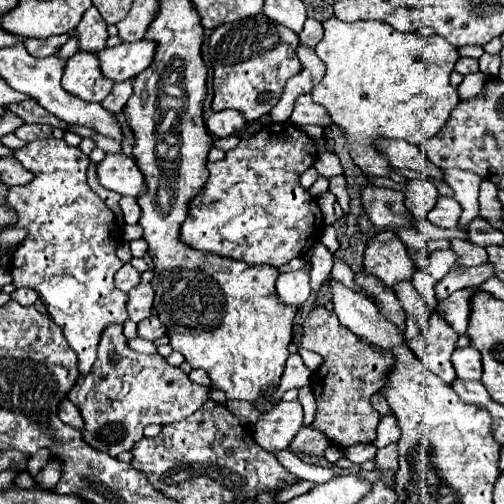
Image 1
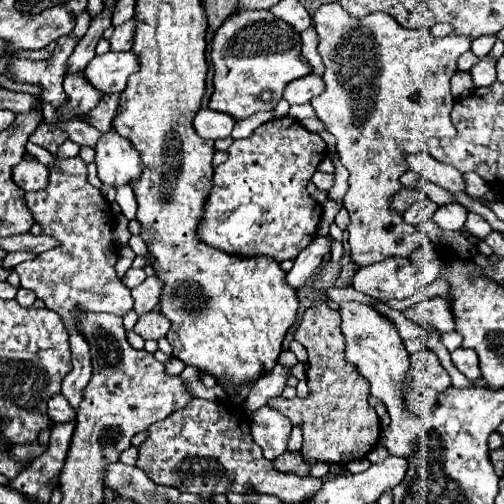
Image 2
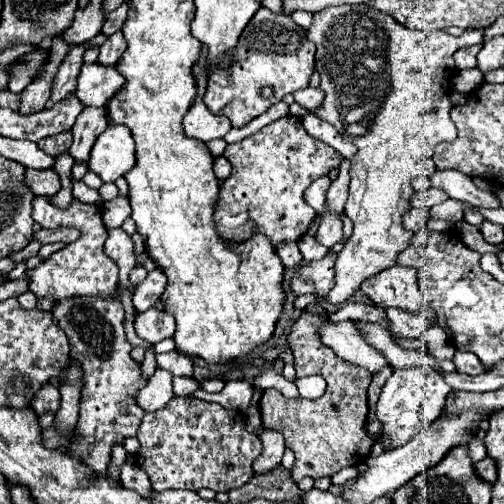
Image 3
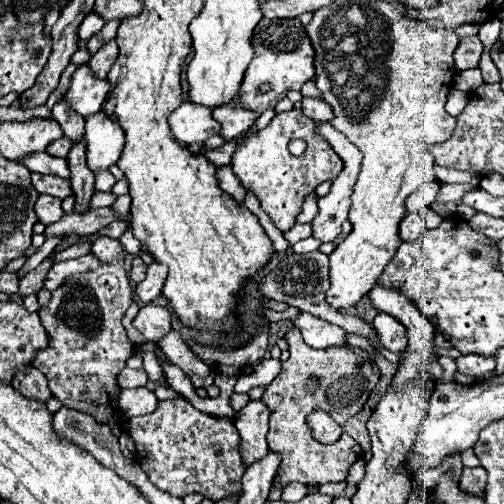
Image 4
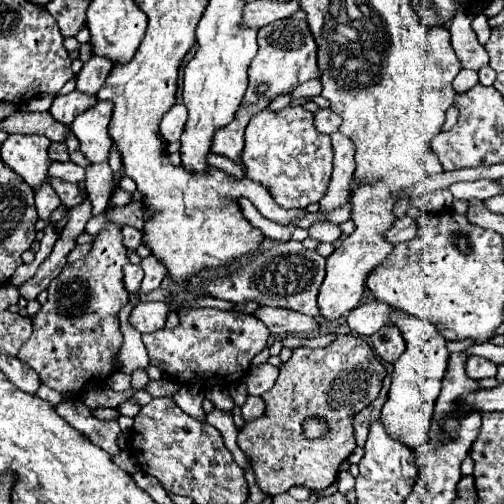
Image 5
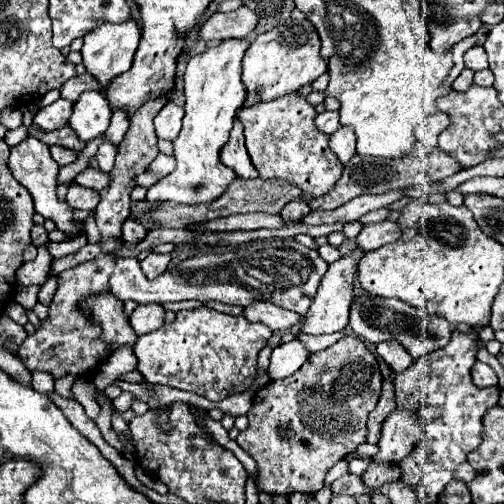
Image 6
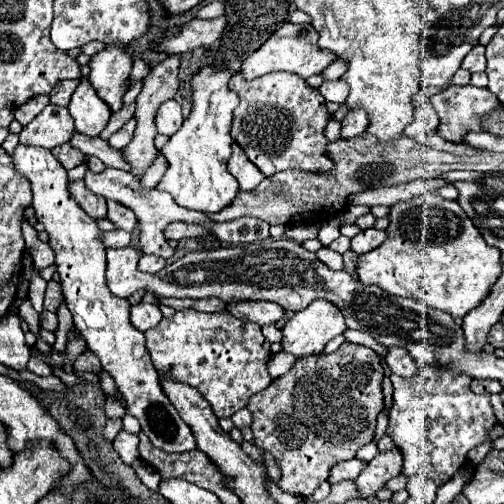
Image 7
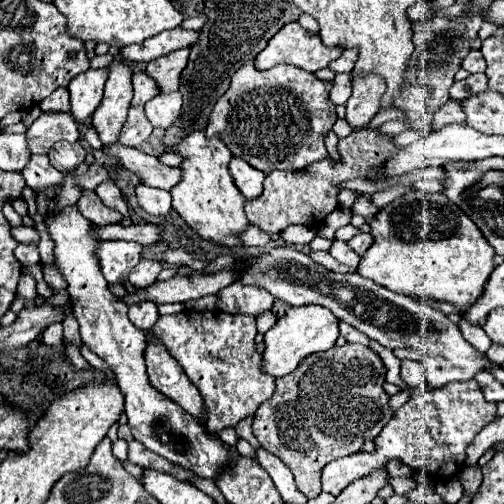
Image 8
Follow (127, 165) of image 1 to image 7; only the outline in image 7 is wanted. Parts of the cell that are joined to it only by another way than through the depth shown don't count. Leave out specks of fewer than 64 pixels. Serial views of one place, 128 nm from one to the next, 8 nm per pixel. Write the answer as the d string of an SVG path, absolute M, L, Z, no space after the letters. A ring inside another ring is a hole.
M82 78L80 86L72 94L68 110L74 118L76 130L86 136L98 136L112 116L110 106L98 98L96 90L90 88L86 78Z

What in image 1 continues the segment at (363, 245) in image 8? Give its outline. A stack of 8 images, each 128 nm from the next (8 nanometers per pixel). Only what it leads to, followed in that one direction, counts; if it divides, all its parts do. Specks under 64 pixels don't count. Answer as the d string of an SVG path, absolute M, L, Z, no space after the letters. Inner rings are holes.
M408 180L404 188L404 204L414 216L414 220L424 220L428 212L434 208L438 190L430 180Z

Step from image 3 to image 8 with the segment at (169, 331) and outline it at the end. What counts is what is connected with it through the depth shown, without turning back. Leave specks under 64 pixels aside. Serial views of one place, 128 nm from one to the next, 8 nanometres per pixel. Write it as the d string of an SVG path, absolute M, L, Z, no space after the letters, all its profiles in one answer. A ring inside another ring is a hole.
M138 302L138 304L132 304L128 316L130 316L130 322L132 322L136 328L144 330L144 332L146 332L148 328L152 328L152 324L156 324L156 320L160 318L158 308L156 308L154 302Z

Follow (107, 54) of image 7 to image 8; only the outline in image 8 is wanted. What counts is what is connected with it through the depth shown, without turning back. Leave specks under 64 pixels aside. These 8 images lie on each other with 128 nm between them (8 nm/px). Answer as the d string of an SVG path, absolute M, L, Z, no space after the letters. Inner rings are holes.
M114 60L106 70L108 80L104 86L104 98L94 116L94 124L104 146L116 142L132 100L132 68Z

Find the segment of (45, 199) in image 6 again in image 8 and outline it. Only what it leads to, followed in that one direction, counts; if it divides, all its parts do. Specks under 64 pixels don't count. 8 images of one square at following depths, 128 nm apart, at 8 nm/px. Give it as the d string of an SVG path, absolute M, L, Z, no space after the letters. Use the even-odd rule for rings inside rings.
M32 154L22 174L26 178L28 188L38 194L46 192L50 186L58 186L60 182L64 182L64 174L50 164L50 158L46 154ZM66 206L46 214L44 224L50 238L54 240L54 260L68 284L68 294L74 316L80 324L82 342L116 374L116 384L124 394L124 410L134 438L166 460L180 464L202 478L214 478L228 462L228 452L222 448L220 440L202 430L202 426L192 416L188 416L188 412L178 408L170 398L150 384L144 360L146 332L128 320L128 304L110 292L108 282L100 272L96 250L102 240L98 238L98 226L84 218L78 206Z

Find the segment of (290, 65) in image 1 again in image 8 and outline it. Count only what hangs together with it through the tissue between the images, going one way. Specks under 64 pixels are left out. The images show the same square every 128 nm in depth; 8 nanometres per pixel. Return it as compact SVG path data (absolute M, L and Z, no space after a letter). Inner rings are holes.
M290 22L256 56L254 66L268 70L278 64L292 64L306 72L316 72L326 68L340 54L342 48L328 48L318 34L304 30L298 22ZM234 156L232 162L230 162L230 174L232 174L238 190L244 194L244 198L252 200L254 196L262 194L262 182L264 182L266 174L252 168L246 160Z

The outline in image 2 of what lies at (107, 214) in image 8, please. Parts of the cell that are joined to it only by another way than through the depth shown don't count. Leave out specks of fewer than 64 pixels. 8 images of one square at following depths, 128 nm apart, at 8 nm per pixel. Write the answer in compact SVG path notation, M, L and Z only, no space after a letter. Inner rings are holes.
M20 162L12 168L12 180L24 192L36 192L46 188L48 184L48 170L40 162Z

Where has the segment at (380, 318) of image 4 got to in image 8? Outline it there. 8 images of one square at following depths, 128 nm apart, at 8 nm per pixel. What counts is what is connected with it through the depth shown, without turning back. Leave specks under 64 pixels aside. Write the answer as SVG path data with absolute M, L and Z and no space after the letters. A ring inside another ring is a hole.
M402 360L400 368L402 368L400 376L402 376L402 380L404 380L408 386L426 384L424 368L420 368L420 362L416 362L416 360Z

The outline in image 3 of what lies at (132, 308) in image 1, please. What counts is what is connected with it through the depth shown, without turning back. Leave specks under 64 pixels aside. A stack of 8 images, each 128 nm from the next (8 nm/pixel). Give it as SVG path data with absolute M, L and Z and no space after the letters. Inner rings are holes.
M158 268L152 270L146 276L146 280L140 282L134 290L134 308L138 312L146 312L148 308L152 308L156 304L156 300L160 300L166 286L168 286L168 280L166 280L164 272L160 272Z

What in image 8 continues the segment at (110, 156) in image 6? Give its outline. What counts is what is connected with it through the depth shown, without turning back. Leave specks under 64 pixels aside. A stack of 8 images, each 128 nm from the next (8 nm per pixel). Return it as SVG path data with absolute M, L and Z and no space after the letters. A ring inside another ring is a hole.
M132 106L128 118L118 134L118 142L124 146L140 146L152 134L152 124L144 114L144 106Z

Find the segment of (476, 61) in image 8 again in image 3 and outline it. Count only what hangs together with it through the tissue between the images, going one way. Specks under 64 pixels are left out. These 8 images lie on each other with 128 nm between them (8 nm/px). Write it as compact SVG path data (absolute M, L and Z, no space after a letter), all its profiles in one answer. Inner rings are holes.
M476 44L472 48L462 48L460 52L456 52L454 60L456 60L456 68L474 68L476 66L476 54L482 50L482 44Z

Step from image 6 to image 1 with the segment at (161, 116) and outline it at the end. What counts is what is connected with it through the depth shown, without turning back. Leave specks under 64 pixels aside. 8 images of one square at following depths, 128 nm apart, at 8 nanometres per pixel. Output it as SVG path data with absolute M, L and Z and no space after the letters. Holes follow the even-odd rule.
M222 110L222 112L214 112L208 120L206 120L206 128L208 132L224 138L224 136L232 136L238 130L242 130L246 126L246 118L238 112L238 110Z

